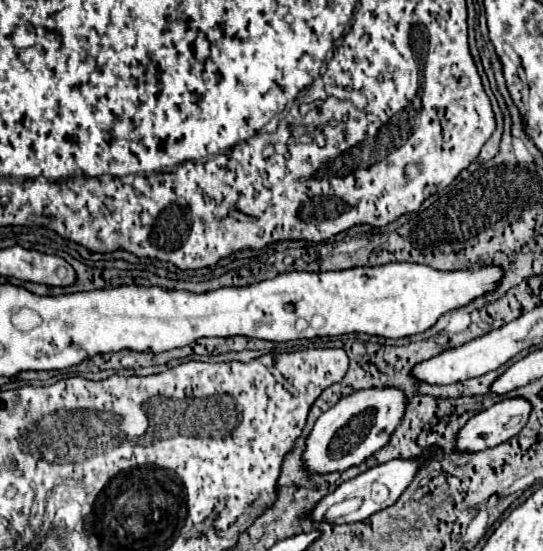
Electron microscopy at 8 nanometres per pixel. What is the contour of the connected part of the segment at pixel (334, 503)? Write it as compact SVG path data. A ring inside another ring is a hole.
M415 456L409 460L391 460L385 464L377 464L371 470L365 470L363 474L343 482L333 494L325 496L317 508L311 512L313 520L327 520L331 524L343 524L343 522L357 522L365 520L371 514L391 506L397 502L397 498L403 494L403 490L411 484L419 468L425 464L425 456Z

